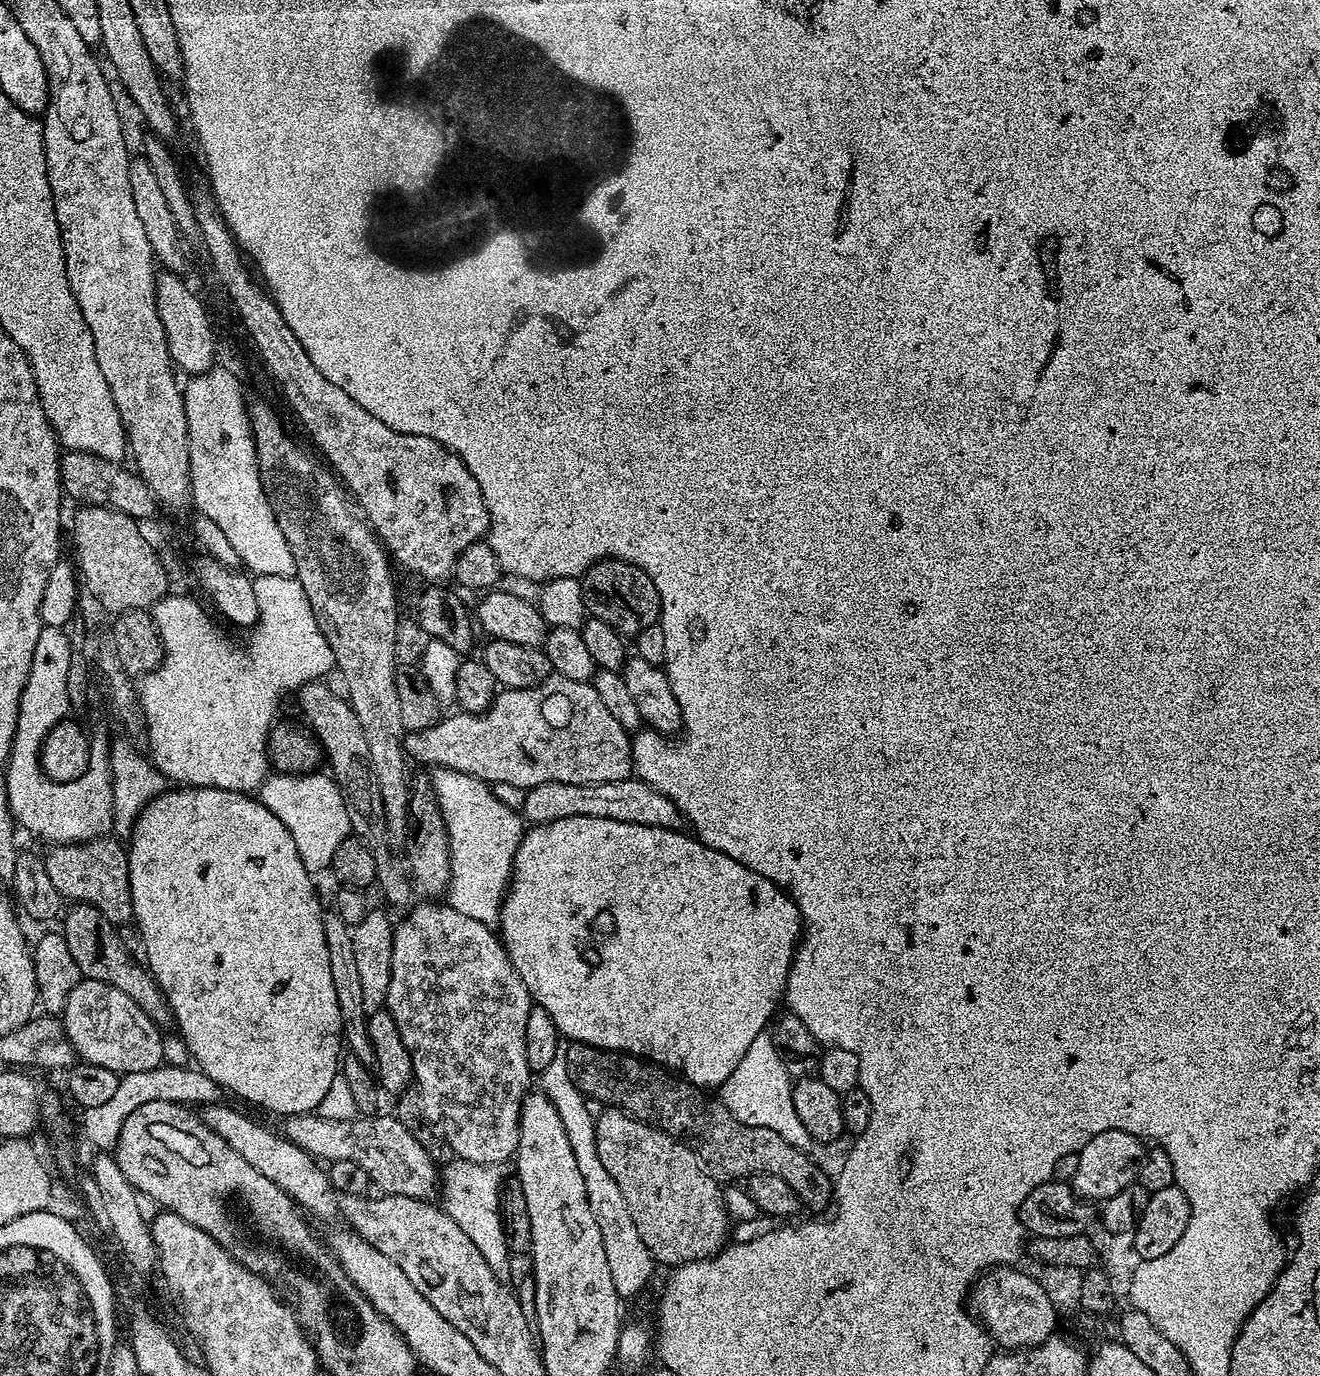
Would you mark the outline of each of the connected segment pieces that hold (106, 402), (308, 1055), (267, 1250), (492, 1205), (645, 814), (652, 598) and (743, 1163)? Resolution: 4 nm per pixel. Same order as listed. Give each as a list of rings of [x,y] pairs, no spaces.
[[[106,375],[101,380],[86,380],[86,392],[43,392],[40,396],[40,405],[43,411],[48,408],[45,412],[46,418],[52,416],[48,421],[52,431],[60,428],[55,433],[57,441],[62,445],[65,440],[68,440],[64,446],[65,449],[69,449],[71,444],[76,444],[73,452],[85,452],[86,449],[92,448],[90,455],[104,452],[103,457],[125,459],[124,424],[111,398],[111,392],[106,384]]]
[[[176,786],[171,790],[156,796],[144,807],[132,827],[130,843],[127,845],[128,864],[129,864],[129,886],[132,889],[132,920],[136,928],[140,931],[140,940],[144,943],[144,956],[148,959],[148,968],[152,971],[154,979],[160,983],[160,988],[164,991],[164,996],[168,999],[168,1004],[172,1007],[172,1012],[176,1015],[176,1020],[180,1023],[180,1036],[184,1039],[184,1044],[188,1047],[188,1052],[193,1056],[195,1067],[206,1073],[214,1083],[225,1093],[233,1092],[240,1100],[245,1100],[248,1104],[257,1104],[260,1108],[265,1108],[268,1112],[277,1112],[280,1118],[300,1116],[304,1113],[315,1113],[316,1108],[322,1102],[326,1090],[330,1090],[330,1082],[341,1071],[340,1068],[340,1044],[342,1048],[342,1033],[344,1023],[338,1010],[338,994],[334,994],[334,977],[330,975],[330,950],[326,950],[326,934],[324,933],[324,912],[320,908],[320,900],[316,897],[316,888],[312,885],[314,876],[303,868],[302,860],[298,856],[298,850],[294,844],[294,838],[286,826],[282,824],[264,806],[259,799],[243,792],[231,792],[230,790],[218,790],[217,788],[193,788],[191,786]]]
[[[172,1103],[168,1105],[171,1135],[168,1168],[156,1176],[148,1156],[152,1142],[148,1140],[146,1124],[148,1108],[138,1106],[138,1110],[126,1118],[114,1149],[122,1174],[141,1197],[149,1196],[154,1203],[160,1204],[156,1206],[161,1209],[178,1214],[178,1218],[186,1218],[186,1222],[210,1234],[210,1238],[226,1250],[236,1252],[236,1256],[257,1271],[287,1281],[299,1296],[300,1312],[304,1312],[308,1324],[312,1324],[312,1316],[372,1316],[376,1313],[370,1302],[346,1278],[328,1248],[320,1252],[325,1245],[316,1248],[321,1241],[312,1244],[313,1240],[308,1240],[313,1229],[304,1232],[305,1217],[300,1217],[301,1211],[276,1183],[267,1179],[260,1182],[254,1166],[244,1170],[244,1164],[240,1164],[240,1168],[236,1168],[234,1158],[229,1156],[225,1160],[210,1160],[210,1138],[192,1139],[182,1134],[180,1128],[174,1126],[180,1122],[174,1120]]]
[[[452,1158],[438,1176],[438,1200],[443,1212],[466,1232],[466,1238],[478,1246],[478,1254],[486,1258],[490,1270],[499,1280],[507,1281],[508,1259],[510,1253],[508,1243],[501,1231],[502,1225],[498,1219],[500,1207],[500,1190],[506,1179],[504,1164],[471,1164],[468,1160]]]
[[[636,778],[600,784],[543,783],[542,786],[527,789],[523,796],[521,815],[534,826],[580,816],[673,829],[680,820],[678,810],[670,799]]]
[[[599,560],[589,568],[580,580],[580,589],[584,595],[584,606],[587,612],[595,614],[605,629],[613,628],[620,636],[635,638],[660,618],[660,604],[652,584],[636,572],[636,568],[624,568],[624,564],[612,564]]]
[[[575,1042],[569,1043],[563,1049],[562,1055],[566,1058],[566,1066],[570,1070],[570,1078],[574,1082],[574,1086],[578,1086],[578,1090],[587,1098],[589,1101],[595,1102],[597,1100],[600,1106],[604,1108],[617,1108],[619,1112],[624,1112],[627,1116],[632,1116],[636,1120],[641,1120],[643,1124],[650,1124],[653,1128],[659,1128],[661,1132],[665,1132],[666,1135],[673,1138],[679,1137],[681,1141],[687,1142],[694,1149],[697,1157],[702,1161],[702,1167],[708,1175],[713,1176],[715,1180],[723,1181],[726,1178],[733,1176],[741,1176],[744,1174],[747,1177],[755,1176],[755,1174],[760,1173],[762,1175],[773,1175],[776,1178],[782,1178],[786,1185],[790,1186],[790,1190],[793,1194],[797,1195],[798,1190],[794,1190],[808,1180],[808,1172],[814,1170],[815,1162],[813,1157],[809,1155],[805,1149],[795,1148],[790,1146],[790,1142],[786,1142],[786,1138],[780,1137],[778,1134],[774,1134],[774,1130],[766,1130],[766,1126],[746,1126],[738,1122],[738,1118],[734,1118],[733,1114],[730,1114],[730,1110],[726,1110],[726,1106],[720,1103],[719,1099],[712,1098],[708,1100],[709,1093],[707,1091],[701,1090],[694,1084],[688,1083],[687,1080],[681,1078],[679,1075],[673,1074],[669,1069],[659,1065],[653,1064],[639,1056],[629,1056],[622,1052],[606,1052],[603,1048],[589,1048],[586,1044],[577,1044]]]

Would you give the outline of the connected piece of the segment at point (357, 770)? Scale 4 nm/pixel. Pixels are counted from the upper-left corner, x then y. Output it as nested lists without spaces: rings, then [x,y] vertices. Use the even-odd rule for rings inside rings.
[[[306,682],[298,690],[300,696],[300,708],[304,711],[307,727],[314,733],[321,749],[326,753],[326,760],[333,764],[331,775],[334,777],[335,784],[341,788],[344,784],[377,784],[373,777],[373,771],[370,770],[370,756],[366,746],[366,736],[362,734],[362,728],[358,724],[357,715],[351,708],[347,699],[339,692],[331,692],[324,685],[324,682]]]

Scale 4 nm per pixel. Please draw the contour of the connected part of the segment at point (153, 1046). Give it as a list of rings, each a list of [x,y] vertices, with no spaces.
[[[84,978],[70,992],[62,1013],[64,1032],[75,1051],[87,1063],[117,1074],[154,1070],[161,1067],[164,1056],[164,1040],[155,1022],[128,994],[113,984]]]

